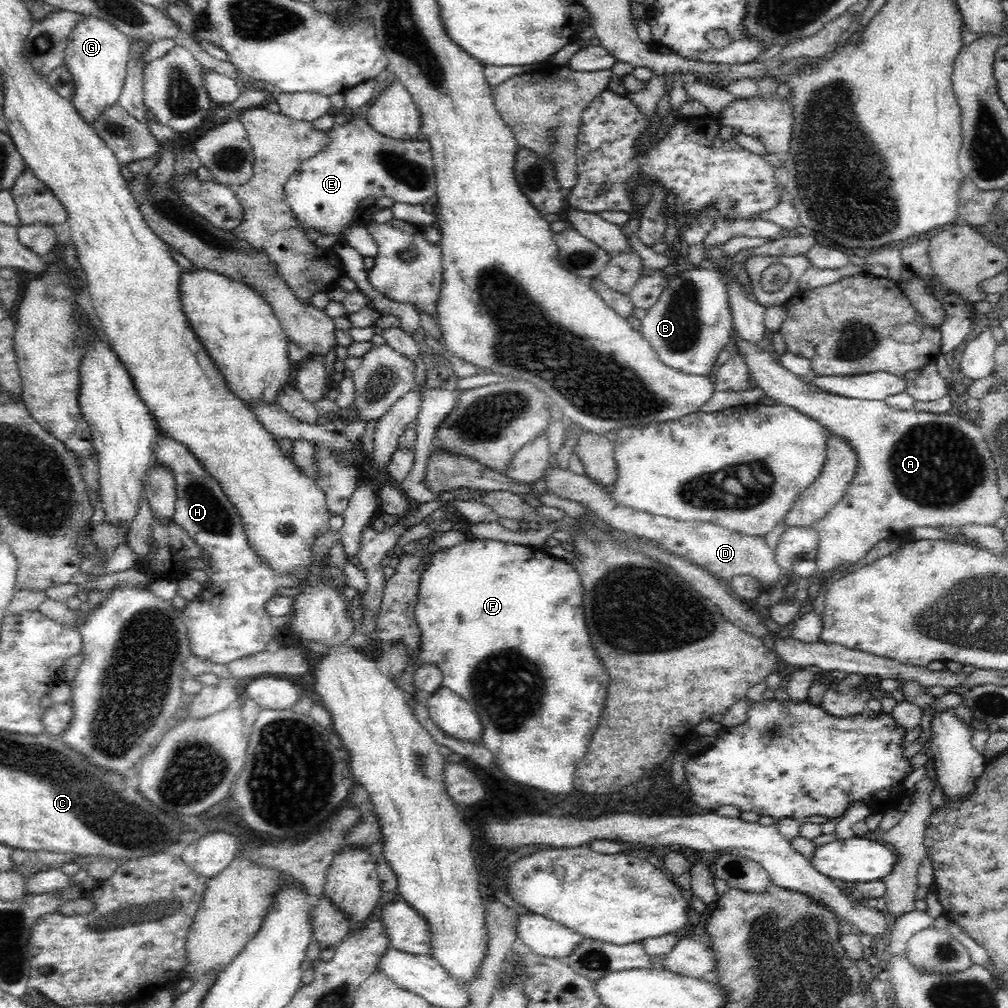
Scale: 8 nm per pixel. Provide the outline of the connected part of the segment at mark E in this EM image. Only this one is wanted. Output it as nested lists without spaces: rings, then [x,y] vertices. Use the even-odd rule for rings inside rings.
[[[354,118],[344,124],[334,123],[326,134],[326,146],[316,152],[314,156],[301,163],[300,168],[286,181],[285,199],[294,218],[302,225],[302,230],[314,230],[321,236],[339,235],[338,243],[346,243],[354,248],[363,257],[374,258],[377,244],[372,235],[365,229],[355,226],[359,217],[359,210],[364,201],[371,198],[386,196],[392,202],[404,204],[423,205],[430,202],[436,194],[435,164],[430,143],[423,137],[412,140],[398,140],[376,132],[366,119]]]

